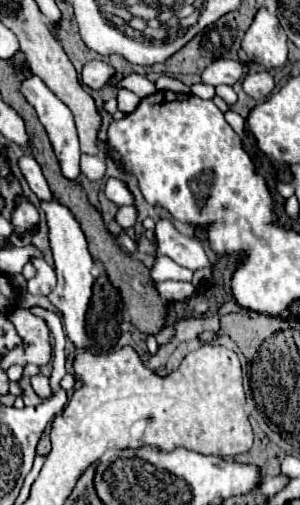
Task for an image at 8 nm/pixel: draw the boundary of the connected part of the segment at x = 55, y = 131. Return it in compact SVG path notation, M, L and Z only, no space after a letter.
M28 75L20 81L20 91L26 97L26 101L36 109L40 123L44 125L50 143L54 147L54 153L58 157L62 175L70 181L78 181L80 177L80 143L78 143L78 133L76 133L76 125L74 125L74 117L72 111L42 83L42 79L38 79L36 75Z

